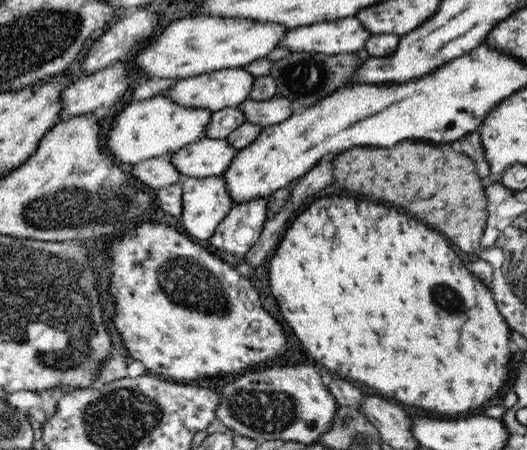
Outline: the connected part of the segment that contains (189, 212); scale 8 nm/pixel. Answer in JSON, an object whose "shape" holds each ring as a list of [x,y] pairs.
{"shape":[[[222,176],[184,178],[181,222],[187,234],[197,240],[213,236],[215,228],[234,206],[233,197]]]}

